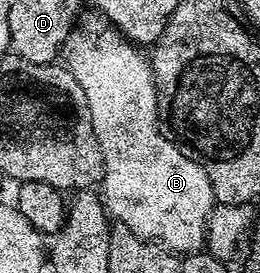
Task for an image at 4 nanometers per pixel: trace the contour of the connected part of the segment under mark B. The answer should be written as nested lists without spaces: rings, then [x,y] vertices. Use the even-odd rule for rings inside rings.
[[[93,17],[86,23],[83,21],[71,33],[64,62],[84,90],[88,112],[92,112],[90,123],[104,152],[106,171],[100,183],[100,197],[109,217],[136,232],[141,238],[149,238],[179,256],[201,251],[206,240],[206,225],[210,223],[210,214],[216,205],[212,184],[196,160],[188,160],[188,156],[184,156],[184,152],[180,152],[174,142],[169,142],[162,135],[151,59],[147,55],[145,58],[138,51],[141,49],[123,36],[121,29],[111,26],[108,19]]]

